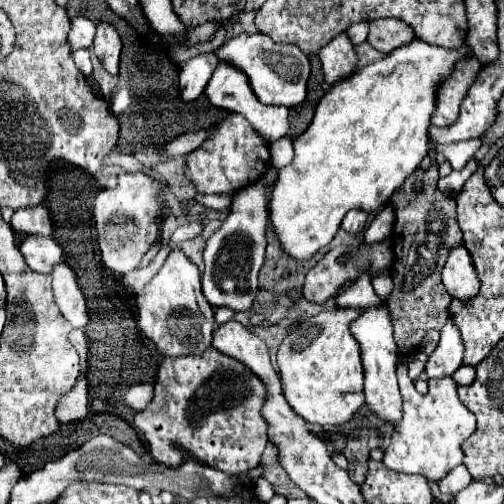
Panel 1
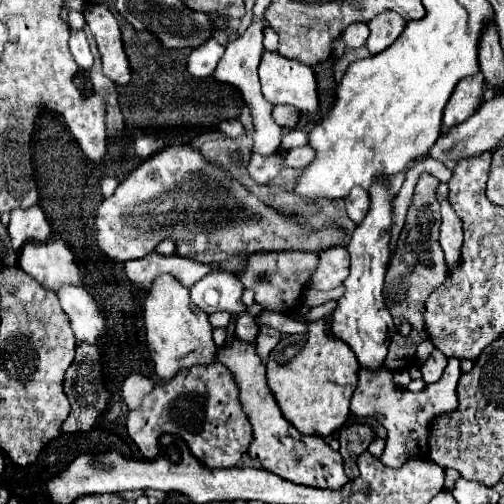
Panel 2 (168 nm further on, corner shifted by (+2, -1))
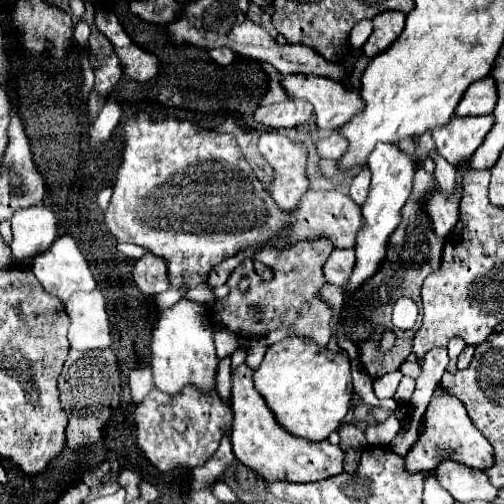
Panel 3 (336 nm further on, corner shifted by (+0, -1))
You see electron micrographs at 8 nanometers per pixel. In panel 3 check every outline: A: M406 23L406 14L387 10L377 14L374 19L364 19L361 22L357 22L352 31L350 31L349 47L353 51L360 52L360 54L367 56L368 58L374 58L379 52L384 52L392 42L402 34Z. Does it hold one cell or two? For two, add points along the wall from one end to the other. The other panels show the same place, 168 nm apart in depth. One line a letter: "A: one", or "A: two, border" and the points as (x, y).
A: two, border (371, 19), (372, 31), (361, 46), (360, 51)

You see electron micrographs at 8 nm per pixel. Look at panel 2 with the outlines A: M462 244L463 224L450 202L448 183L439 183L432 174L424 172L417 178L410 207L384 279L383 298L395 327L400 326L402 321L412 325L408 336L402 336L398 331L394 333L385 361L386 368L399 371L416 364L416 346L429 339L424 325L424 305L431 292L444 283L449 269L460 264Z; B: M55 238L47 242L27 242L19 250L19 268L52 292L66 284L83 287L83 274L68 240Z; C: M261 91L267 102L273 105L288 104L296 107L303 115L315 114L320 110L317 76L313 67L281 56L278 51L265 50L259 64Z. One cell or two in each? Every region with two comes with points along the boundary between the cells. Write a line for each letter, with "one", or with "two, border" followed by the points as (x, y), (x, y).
A: two, border (438, 182), (436, 201), (441, 217), (438, 241), (449, 268)
B: one
C: one

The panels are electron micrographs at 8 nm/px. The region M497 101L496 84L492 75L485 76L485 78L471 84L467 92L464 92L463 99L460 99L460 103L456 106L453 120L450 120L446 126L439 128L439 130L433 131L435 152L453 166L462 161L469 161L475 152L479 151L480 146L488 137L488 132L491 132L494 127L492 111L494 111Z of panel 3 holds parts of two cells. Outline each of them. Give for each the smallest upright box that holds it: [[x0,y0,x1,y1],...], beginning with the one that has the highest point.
[[455,75,498,117],[432,115,494,166]]

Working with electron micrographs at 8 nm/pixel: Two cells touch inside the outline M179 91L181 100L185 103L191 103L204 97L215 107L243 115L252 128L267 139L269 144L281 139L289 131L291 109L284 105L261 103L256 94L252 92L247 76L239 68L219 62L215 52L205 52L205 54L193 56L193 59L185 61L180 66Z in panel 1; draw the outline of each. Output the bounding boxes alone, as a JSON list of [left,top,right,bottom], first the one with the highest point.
[[179,52,219,103],[203,62,291,144]]

